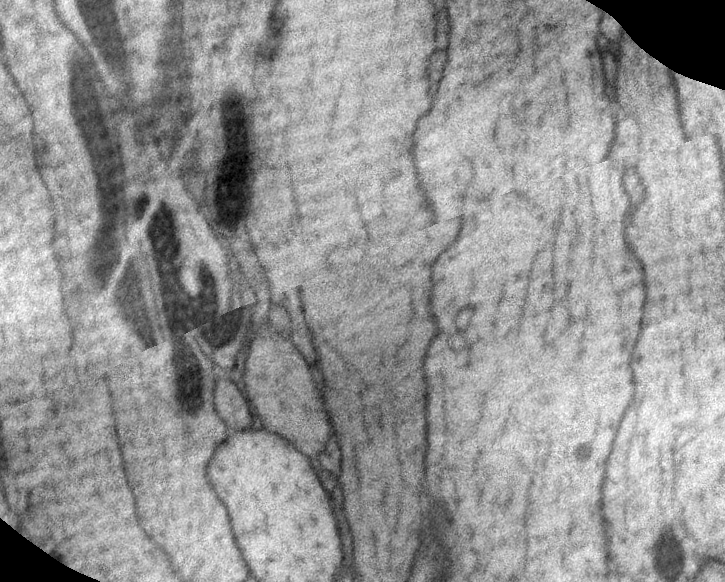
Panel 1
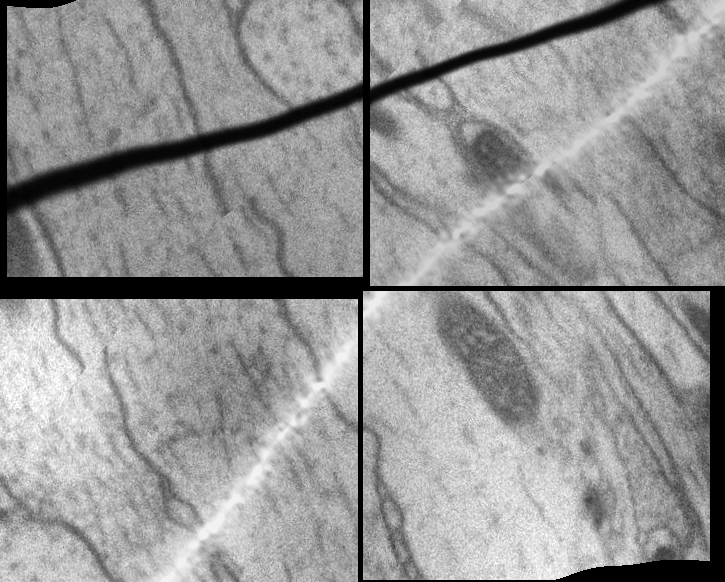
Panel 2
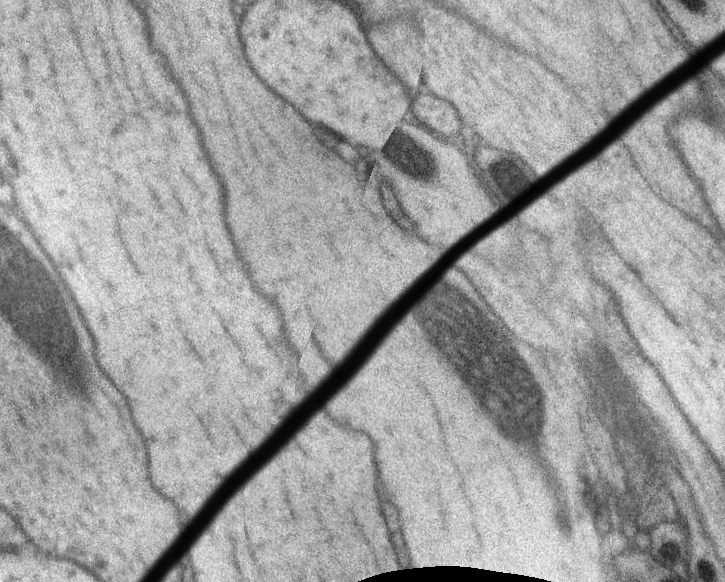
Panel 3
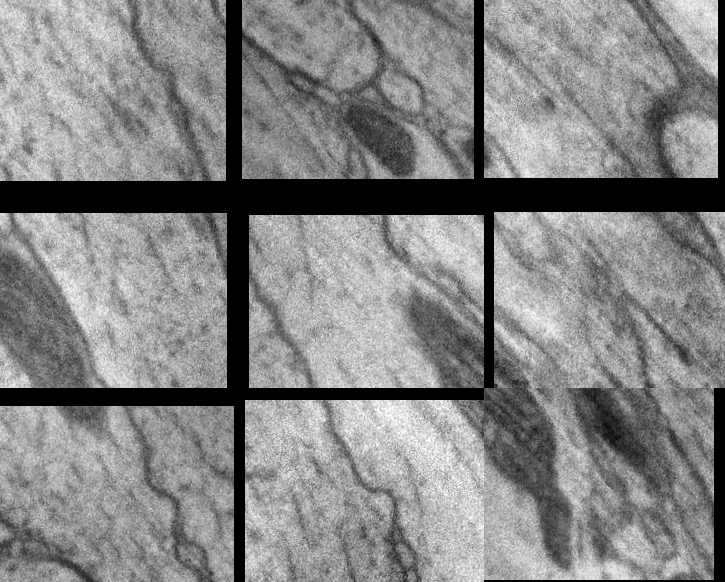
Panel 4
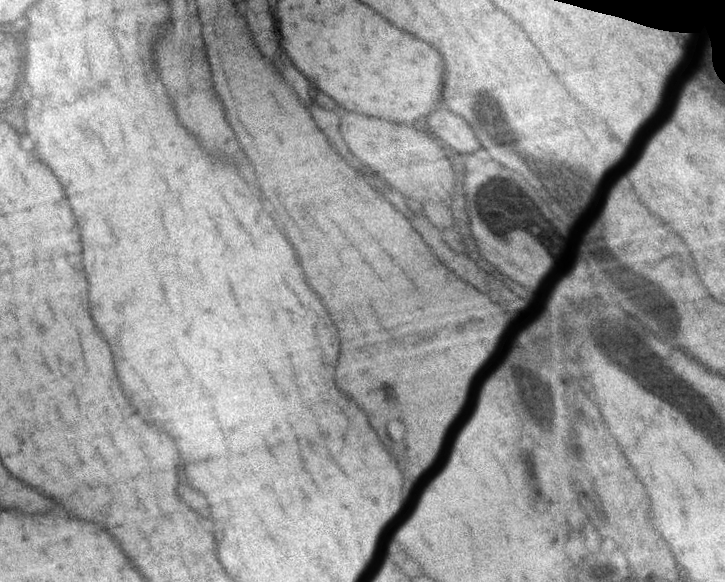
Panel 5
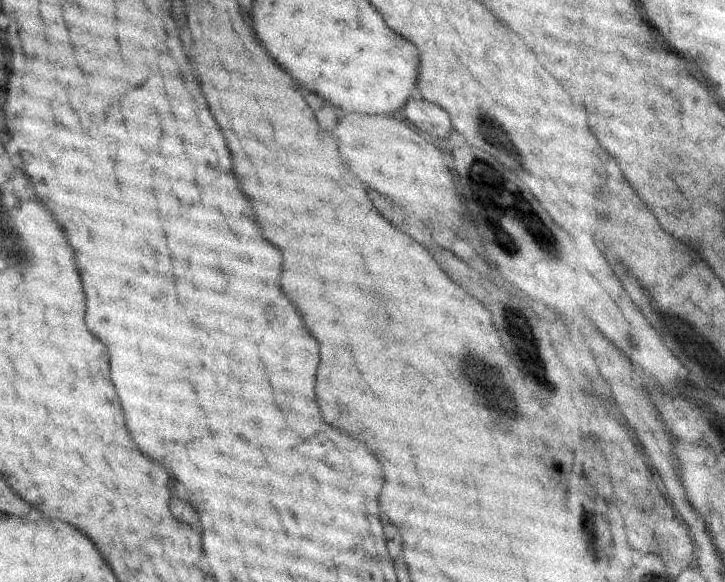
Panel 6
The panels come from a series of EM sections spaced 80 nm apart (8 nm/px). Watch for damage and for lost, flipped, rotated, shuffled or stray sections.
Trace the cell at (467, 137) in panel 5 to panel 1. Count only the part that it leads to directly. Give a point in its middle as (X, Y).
(233, 408)

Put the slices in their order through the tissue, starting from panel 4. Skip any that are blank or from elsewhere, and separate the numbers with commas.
4, 3, 2, 6, 1, 5

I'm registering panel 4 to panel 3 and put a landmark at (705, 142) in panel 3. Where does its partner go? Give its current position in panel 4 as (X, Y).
(699, 148)

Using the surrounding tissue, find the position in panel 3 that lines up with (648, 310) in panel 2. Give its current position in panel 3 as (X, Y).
(642, 310)

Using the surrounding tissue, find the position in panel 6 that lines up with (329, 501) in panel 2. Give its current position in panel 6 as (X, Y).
(319, 520)

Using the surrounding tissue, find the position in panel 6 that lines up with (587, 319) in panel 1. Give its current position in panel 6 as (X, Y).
(161, 362)

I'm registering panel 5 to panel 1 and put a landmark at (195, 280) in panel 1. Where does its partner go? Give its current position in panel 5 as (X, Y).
(526, 244)

